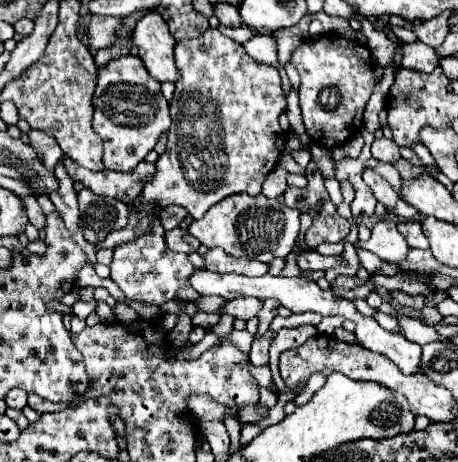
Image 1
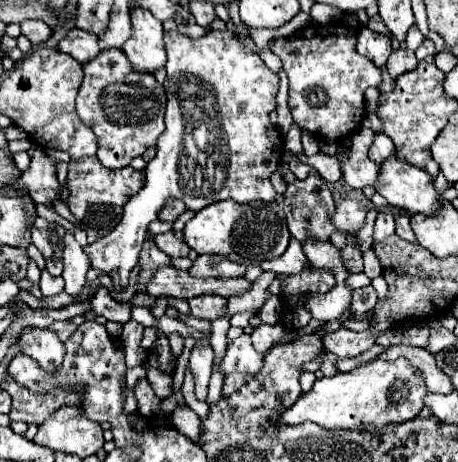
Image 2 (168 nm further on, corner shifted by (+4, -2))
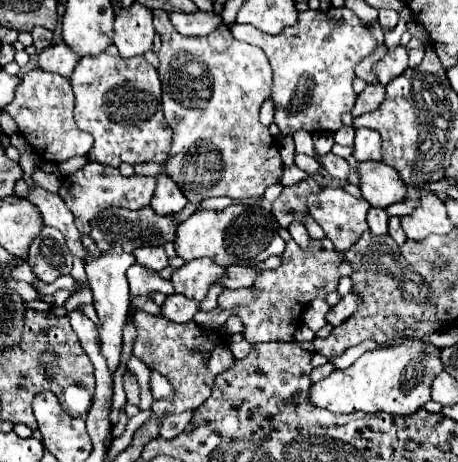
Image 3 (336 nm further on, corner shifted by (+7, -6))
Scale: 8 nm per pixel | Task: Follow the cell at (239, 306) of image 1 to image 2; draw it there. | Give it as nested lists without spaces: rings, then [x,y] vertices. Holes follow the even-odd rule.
[[[217,295],[193,297],[193,299],[189,299],[189,307],[191,307],[193,317],[201,317],[201,319],[209,319],[209,321],[215,321],[215,319],[227,315],[227,299],[217,297]]]

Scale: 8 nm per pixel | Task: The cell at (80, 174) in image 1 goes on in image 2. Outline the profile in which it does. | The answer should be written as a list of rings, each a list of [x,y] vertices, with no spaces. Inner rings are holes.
[[[87,157],[87,159],[79,159],[79,161],[69,161],[69,173],[67,173],[67,187],[71,191],[69,197],[69,209],[77,219],[83,219],[83,213],[87,211],[89,205],[97,205],[97,203],[105,203],[105,205],[125,205],[125,197],[129,199],[131,195],[135,195],[139,191],[143,183],[143,171],[137,171],[133,167],[125,167],[125,169],[107,169],[99,163],[97,157]]]

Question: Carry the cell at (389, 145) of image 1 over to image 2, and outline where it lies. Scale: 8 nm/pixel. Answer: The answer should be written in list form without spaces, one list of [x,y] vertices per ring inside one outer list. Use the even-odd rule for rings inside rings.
[[[383,133],[375,135],[373,145],[371,145],[371,149],[369,149],[369,159],[371,159],[373,163],[377,163],[377,165],[383,165],[389,157],[395,157],[395,149],[393,149],[391,139],[389,139],[387,135],[383,135]]]

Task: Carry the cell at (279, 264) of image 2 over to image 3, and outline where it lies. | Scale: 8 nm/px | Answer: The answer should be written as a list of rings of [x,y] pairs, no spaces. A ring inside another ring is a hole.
[[[228,265],[224,271],[224,279],[218,283],[226,289],[240,289],[240,287],[250,287],[260,271],[254,271],[244,265]]]

